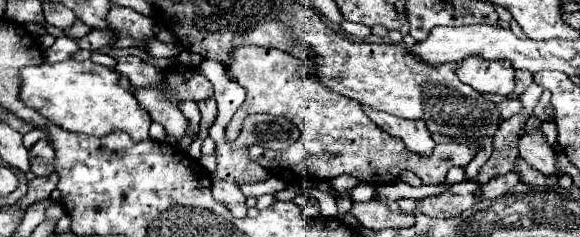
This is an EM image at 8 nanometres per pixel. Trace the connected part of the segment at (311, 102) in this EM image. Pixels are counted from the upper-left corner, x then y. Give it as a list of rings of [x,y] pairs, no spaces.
[[[236,47],[230,53],[230,63],[226,63],[228,75],[246,89],[246,101],[238,107],[232,117],[225,134],[228,141],[234,141],[244,125],[244,119],[252,113],[270,113],[288,119],[298,125],[302,137],[284,151],[268,151],[261,146],[250,146],[249,155],[260,163],[266,171],[276,177],[290,179],[292,175],[302,175],[306,167],[308,173],[316,179],[334,179],[338,175],[352,175],[364,183],[394,183],[404,169],[414,171],[426,185],[440,185],[446,179],[446,173],[452,165],[464,167],[478,153],[476,147],[458,145],[458,143],[440,143],[436,145],[430,157],[418,157],[410,153],[404,143],[378,125],[370,121],[370,117],[362,111],[360,103],[346,99],[342,95],[334,95],[326,91],[314,79],[302,79],[298,71],[302,71],[302,63],[306,59],[294,57],[290,53],[266,47]]]

